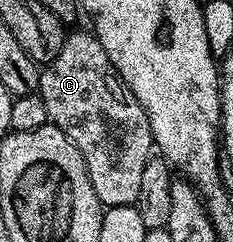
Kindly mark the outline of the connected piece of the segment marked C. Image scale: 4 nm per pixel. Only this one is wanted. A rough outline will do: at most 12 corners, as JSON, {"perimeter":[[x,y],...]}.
{"perimeter":[[93,32],[38,96],[103,207],[137,206],[148,115]]}

